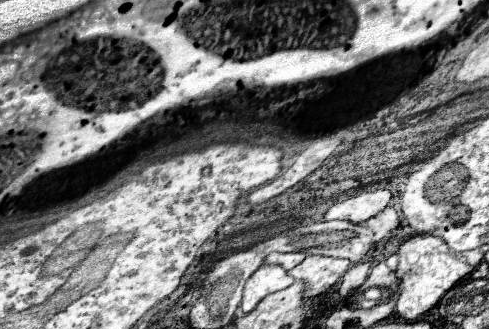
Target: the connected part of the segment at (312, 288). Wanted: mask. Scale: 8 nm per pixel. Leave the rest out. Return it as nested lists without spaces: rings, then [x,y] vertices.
[[[306,256],[306,260],[292,268],[288,274],[304,284],[304,298],[316,298],[328,292],[350,266],[352,264],[344,258]]]

